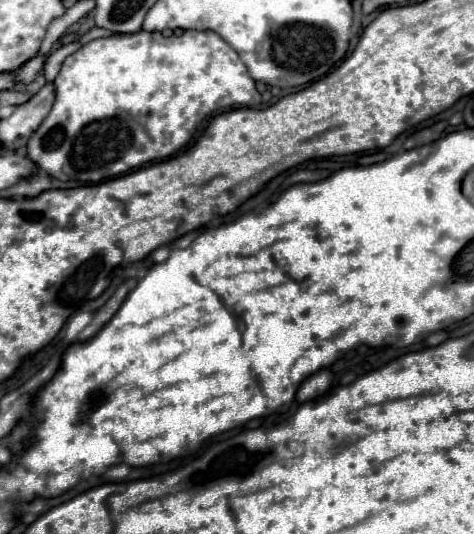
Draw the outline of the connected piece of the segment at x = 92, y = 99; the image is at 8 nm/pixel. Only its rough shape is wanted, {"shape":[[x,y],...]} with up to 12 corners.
{"shape":[[215,31],[69,55],[27,157],[99,183],[261,95]]}

